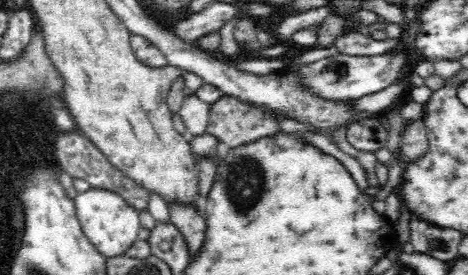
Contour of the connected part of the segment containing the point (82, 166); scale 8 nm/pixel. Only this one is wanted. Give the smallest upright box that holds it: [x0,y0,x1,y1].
[55,130,150,213]

